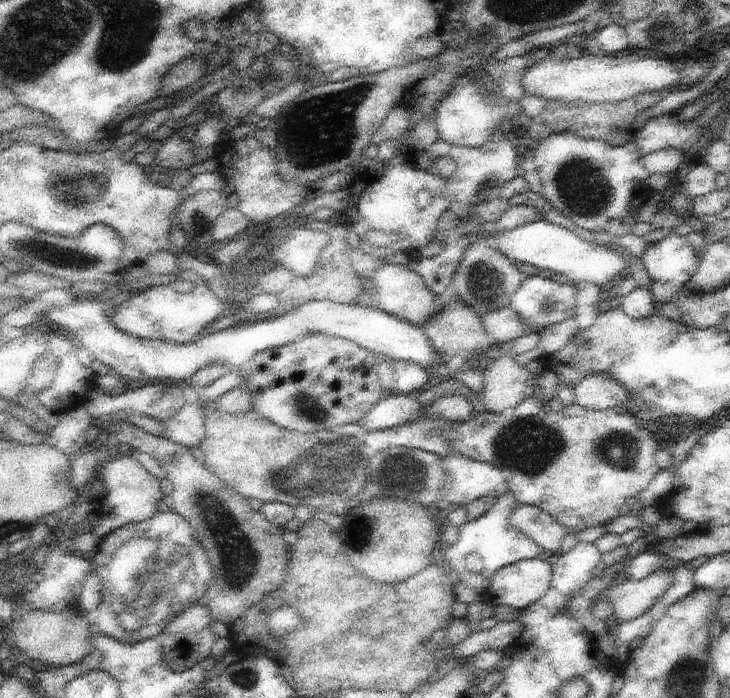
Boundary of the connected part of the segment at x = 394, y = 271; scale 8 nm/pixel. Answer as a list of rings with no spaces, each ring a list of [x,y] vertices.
[[[382,259],[382,264],[378,268],[378,276],[374,278],[374,284],[378,286],[376,292],[376,301],[382,304],[382,311],[388,312],[391,316],[402,318],[410,324],[424,327],[424,324],[438,314],[444,308],[444,302],[440,300],[440,296],[436,296],[436,292],[432,292],[426,282],[420,276],[408,268],[396,262],[388,262],[387,259]]]

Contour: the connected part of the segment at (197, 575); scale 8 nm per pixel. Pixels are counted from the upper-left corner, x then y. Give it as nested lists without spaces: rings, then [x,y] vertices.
[[[173,511],[126,524],[101,538],[92,562],[103,585],[97,628],[130,644],[159,636],[176,616],[206,596],[214,579],[208,552],[204,552],[196,530]]]

